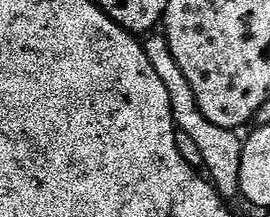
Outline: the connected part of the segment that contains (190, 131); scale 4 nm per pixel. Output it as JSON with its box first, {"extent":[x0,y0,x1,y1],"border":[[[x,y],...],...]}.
{"extent":[142,35,244,199],"border":[[[148,35],[143,38],[142,44],[151,65],[154,66],[154,71],[162,78],[162,83],[166,83],[166,87],[170,91],[172,114],[179,132],[190,135],[190,139],[194,139],[194,144],[198,146],[198,151],[202,151],[204,169],[212,184],[216,186],[217,193],[225,199],[231,199],[232,196],[235,198],[240,191],[242,151],[244,150],[241,134],[231,129],[214,127],[214,123],[205,119],[200,108],[196,106],[194,91],[190,87],[190,83],[186,83],[186,75],[182,75],[182,67],[178,67],[174,55],[170,51],[167,37]]]}

